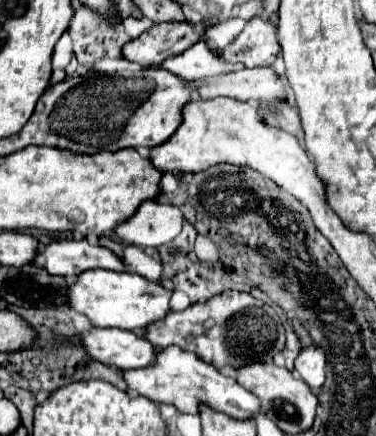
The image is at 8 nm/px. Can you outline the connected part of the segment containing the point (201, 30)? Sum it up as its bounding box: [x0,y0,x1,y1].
[123,21,207,67]

